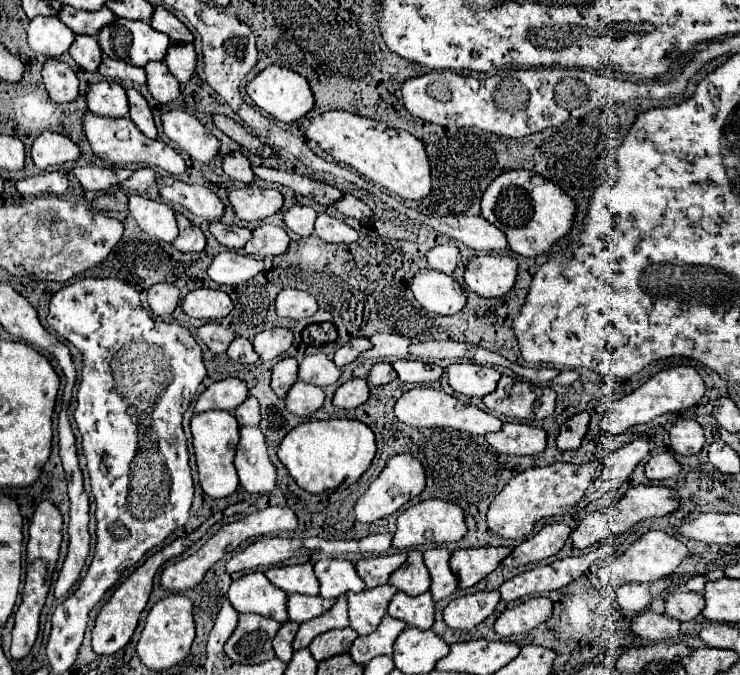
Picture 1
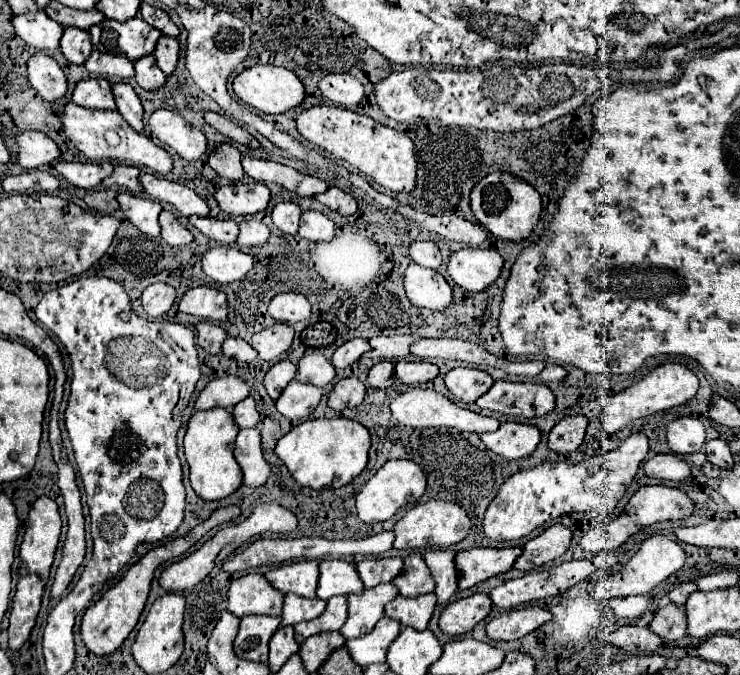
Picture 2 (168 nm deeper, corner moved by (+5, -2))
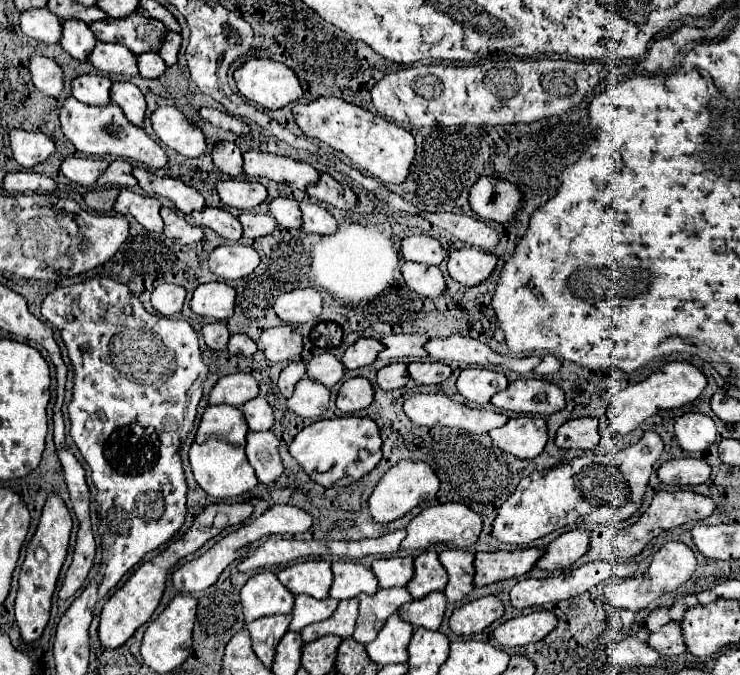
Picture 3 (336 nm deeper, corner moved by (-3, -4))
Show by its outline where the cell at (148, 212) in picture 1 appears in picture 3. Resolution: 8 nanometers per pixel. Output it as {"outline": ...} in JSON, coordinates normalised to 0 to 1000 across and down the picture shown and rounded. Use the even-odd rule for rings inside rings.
{"outline":[[[162,280],[162,289],[154,301],[154,313],[165,319],[178,319],[195,339],[219,342],[222,330],[216,321],[216,298],[211,292],[195,292],[176,280]]]}

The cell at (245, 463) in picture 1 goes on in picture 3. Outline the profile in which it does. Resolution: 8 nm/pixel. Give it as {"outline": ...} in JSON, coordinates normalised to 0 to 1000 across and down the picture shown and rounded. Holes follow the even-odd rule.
{"outline":[[[368,639],[354,641],[335,641],[335,659],[332,659],[332,677],[338,689],[343,692],[351,716],[368,716],[384,701],[384,686],[376,671],[378,653]]]}

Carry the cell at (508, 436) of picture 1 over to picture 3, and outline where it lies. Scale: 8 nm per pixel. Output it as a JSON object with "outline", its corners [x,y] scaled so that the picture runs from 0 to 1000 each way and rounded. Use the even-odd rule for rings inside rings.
{"outline":[[[695,618],[684,630],[662,639],[665,656],[700,680],[722,680],[741,653],[738,624],[730,618]]]}

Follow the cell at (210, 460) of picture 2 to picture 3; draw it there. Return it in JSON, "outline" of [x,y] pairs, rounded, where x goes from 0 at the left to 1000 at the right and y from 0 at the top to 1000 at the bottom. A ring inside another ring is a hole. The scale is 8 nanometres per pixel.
{"outline":[[[284,600],[278,603],[265,650],[257,662],[257,689],[265,716],[292,739],[308,739],[335,730],[349,719],[346,701],[330,674],[335,630],[324,606],[314,600]]]}

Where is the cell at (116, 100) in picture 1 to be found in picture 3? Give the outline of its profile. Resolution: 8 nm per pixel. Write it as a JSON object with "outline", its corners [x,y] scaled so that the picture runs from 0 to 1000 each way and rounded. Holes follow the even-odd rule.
{"outline":[[[105,111],[97,120],[97,141],[116,156],[146,156],[149,126],[149,117],[141,111]]]}

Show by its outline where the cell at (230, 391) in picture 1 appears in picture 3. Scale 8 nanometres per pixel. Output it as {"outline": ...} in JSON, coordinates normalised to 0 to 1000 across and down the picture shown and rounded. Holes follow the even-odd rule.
{"outline":[[[316,553],[295,561],[289,576],[284,579],[284,600],[316,600],[327,603],[332,594],[349,585],[349,567],[335,553]]]}

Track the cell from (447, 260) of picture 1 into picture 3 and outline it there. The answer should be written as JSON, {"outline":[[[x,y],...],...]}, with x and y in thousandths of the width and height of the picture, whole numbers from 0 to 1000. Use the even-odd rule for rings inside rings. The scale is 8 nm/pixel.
{"outline":[[[581,348],[546,351],[541,372],[543,372],[549,387],[573,390],[573,393],[595,393],[600,384],[600,369]]]}

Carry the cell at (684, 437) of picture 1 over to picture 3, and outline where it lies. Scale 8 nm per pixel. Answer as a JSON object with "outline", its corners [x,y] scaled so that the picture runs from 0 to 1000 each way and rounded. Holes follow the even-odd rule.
{"outline":[[[927,612],[911,627],[914,650],[924,668],[951,671],[968,650],[968,630],[957,615]]]}

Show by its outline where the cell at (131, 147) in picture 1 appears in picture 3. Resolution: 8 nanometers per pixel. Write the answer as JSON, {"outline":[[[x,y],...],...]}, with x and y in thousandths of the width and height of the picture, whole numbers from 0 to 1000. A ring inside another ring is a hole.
{"outline":[[[95,141],[81,161],[81,185],[84,185],[84,197],[92,203],[92,209],[114,230],[124,230],[124,233],[149,230],[149,233],[168,236],[176,241],[192,241],[205,250],[216,250],[227,239],[224,224],[208,206],[203,206],[192,188],[178,185],[168,173],[168,167],[159,156],[122,159]]]}

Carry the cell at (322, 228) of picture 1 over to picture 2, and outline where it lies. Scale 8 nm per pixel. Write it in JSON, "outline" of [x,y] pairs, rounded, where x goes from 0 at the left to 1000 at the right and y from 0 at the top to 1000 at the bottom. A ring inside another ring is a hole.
{"outline":[[[411,313],[405,324],[405,351],[416,357],[449,357],[454,351],[451,327],[432,313]]]}

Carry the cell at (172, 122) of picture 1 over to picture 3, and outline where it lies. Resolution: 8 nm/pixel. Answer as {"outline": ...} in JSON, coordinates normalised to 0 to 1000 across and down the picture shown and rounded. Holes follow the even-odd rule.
{"outline":[[[214,159],[203,179],[214,206],[238,227],[249,233],[270,233],[278,224],[273,194],[254,182],[254,176],[238,159]]]}

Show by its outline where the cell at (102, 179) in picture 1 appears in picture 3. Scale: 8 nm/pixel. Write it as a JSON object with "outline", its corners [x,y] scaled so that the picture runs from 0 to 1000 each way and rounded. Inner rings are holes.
{"outline":[[[89,233],[81,244],[81,253],[105,274],[127,274],[130,265],[143,253],[146,239],[122,236],[122,233]]]}

